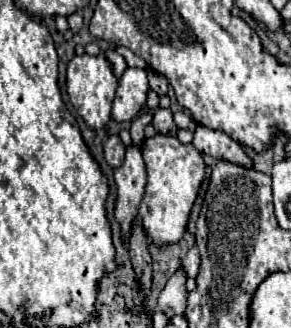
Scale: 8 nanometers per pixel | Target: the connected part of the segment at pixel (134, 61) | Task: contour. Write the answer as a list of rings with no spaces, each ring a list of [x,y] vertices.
[[[117,46],[116,51],[125,58],[129,67],[147,68],[146,62],[139,56],[136,56],[130,49],[123,46]]]

